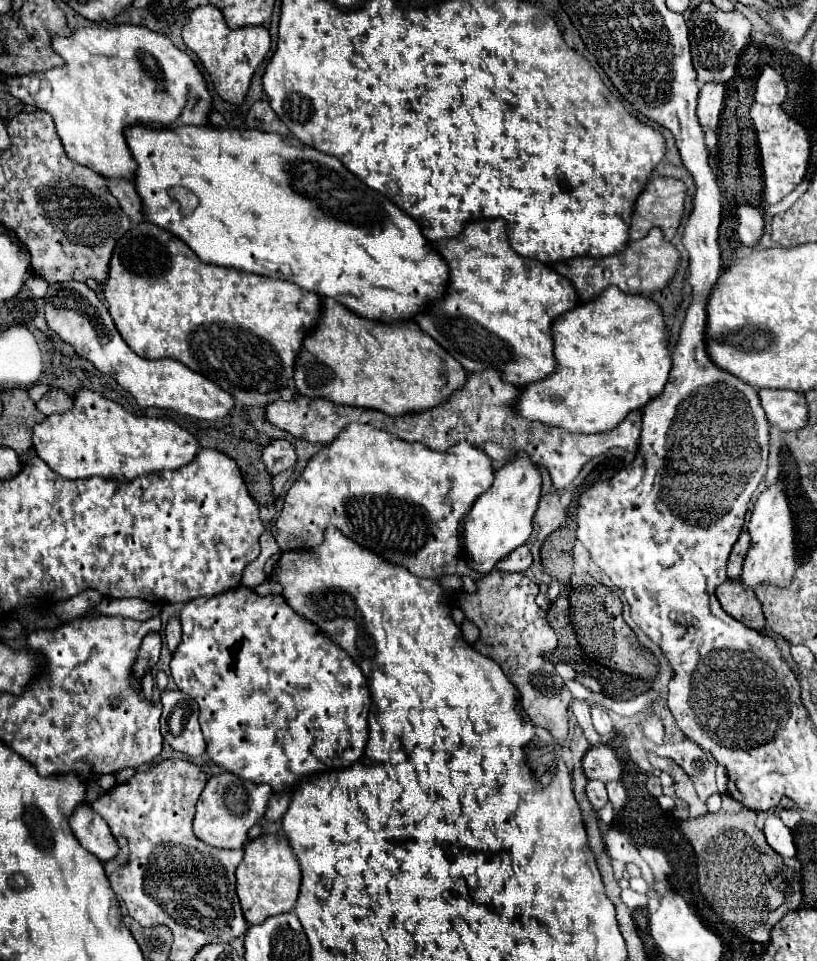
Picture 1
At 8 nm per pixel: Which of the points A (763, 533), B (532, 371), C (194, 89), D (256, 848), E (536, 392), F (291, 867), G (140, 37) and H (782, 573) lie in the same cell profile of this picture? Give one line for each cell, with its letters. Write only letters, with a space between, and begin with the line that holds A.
A H
B
C G
D F
E

